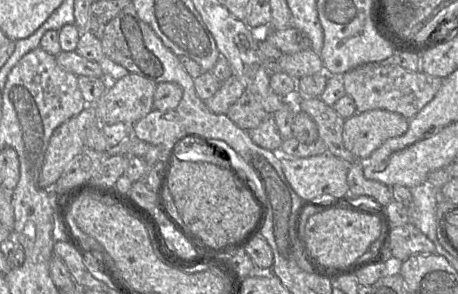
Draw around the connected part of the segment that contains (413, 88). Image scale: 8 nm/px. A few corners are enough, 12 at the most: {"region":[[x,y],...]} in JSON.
{"region":[[398,53],[342,76],[363,113],[382,109],[411,120],[442,78],[412,72]]}

